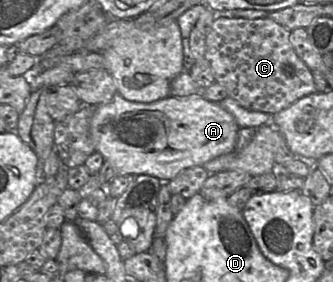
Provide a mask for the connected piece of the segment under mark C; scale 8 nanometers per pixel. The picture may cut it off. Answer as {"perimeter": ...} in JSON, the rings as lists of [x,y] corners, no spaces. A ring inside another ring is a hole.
{"perimeter":[[[266,17],[217,18],[205,39],[205,59],[210,63],[215,81],[222,85],[228,97],[248,110],[275,114],[286,109],[302,97],[316,93],[312,71],[298,57],[291,43],[291,31]]]}

